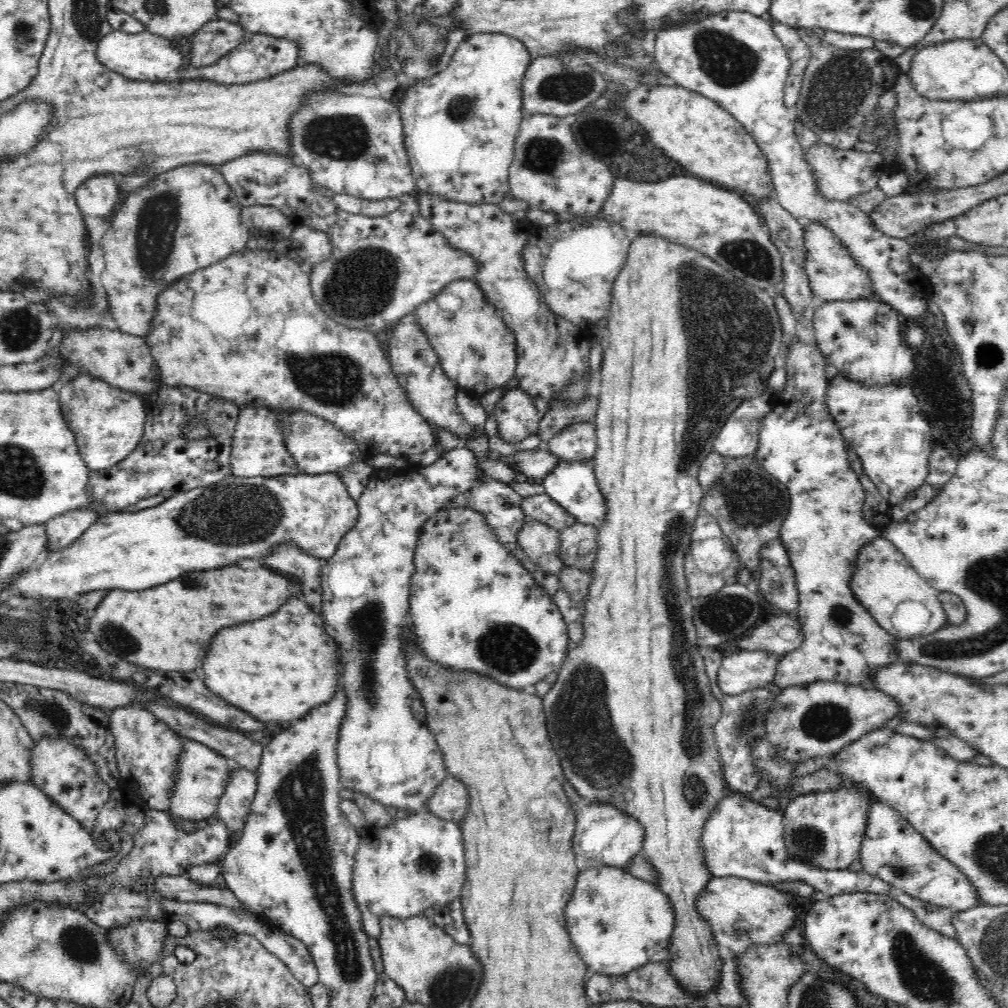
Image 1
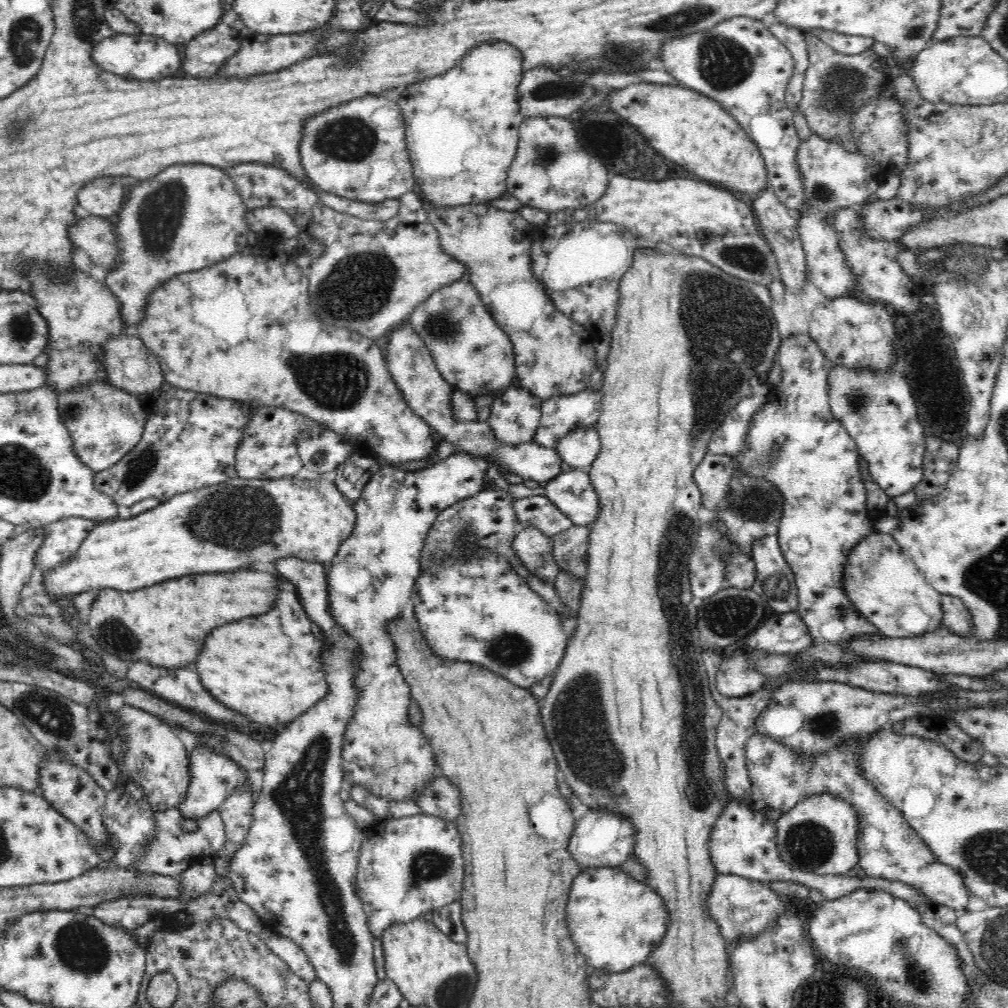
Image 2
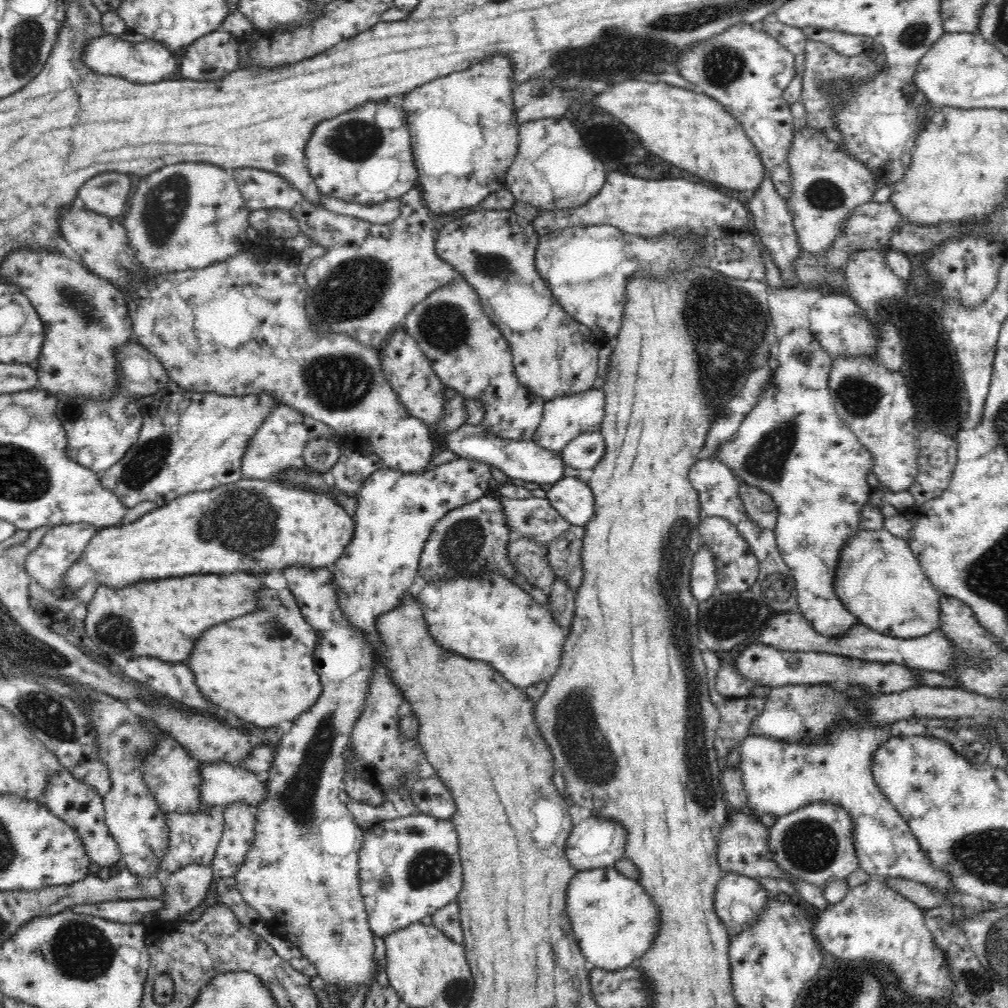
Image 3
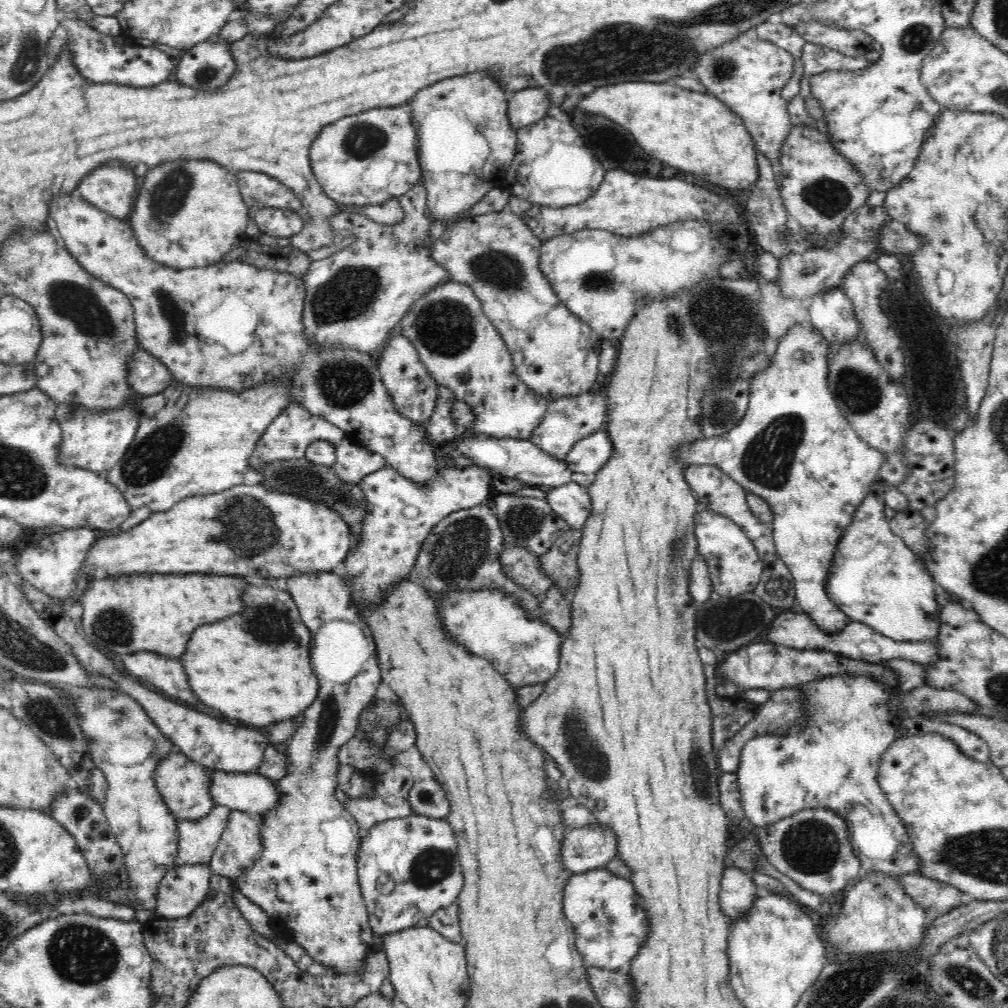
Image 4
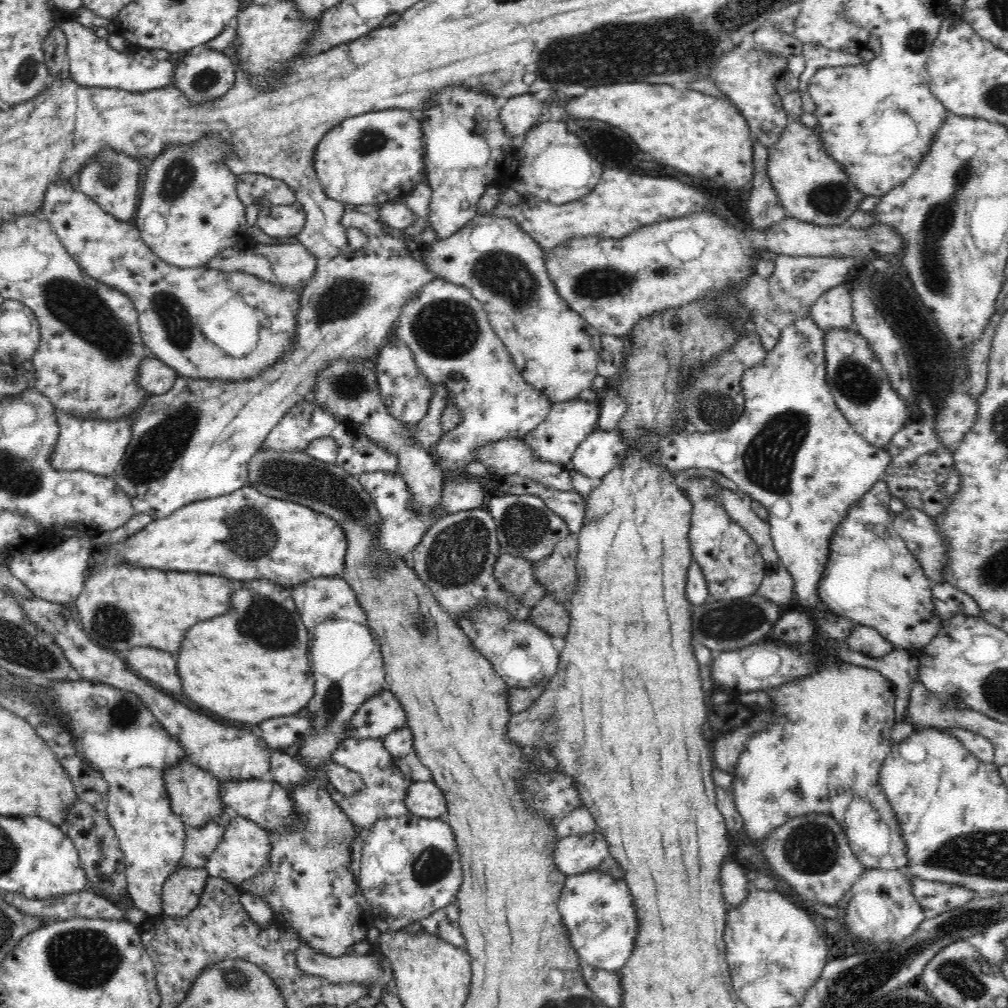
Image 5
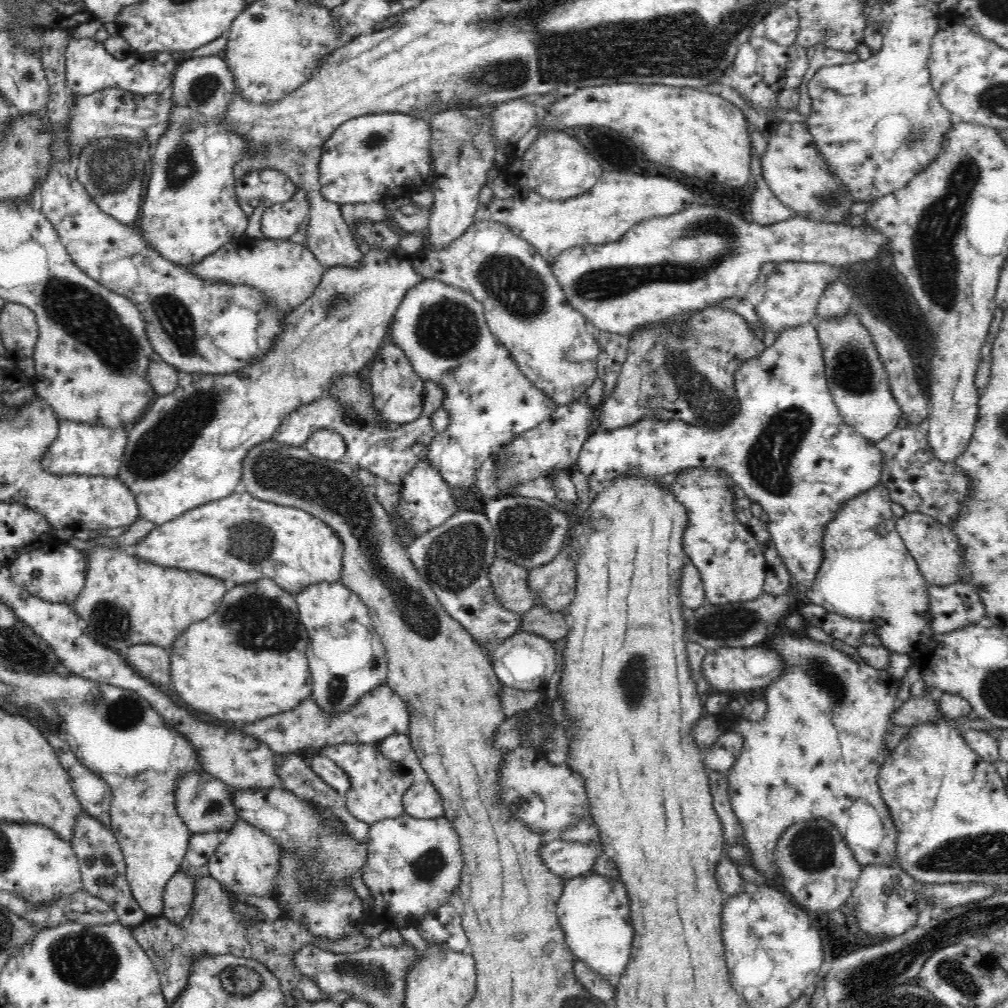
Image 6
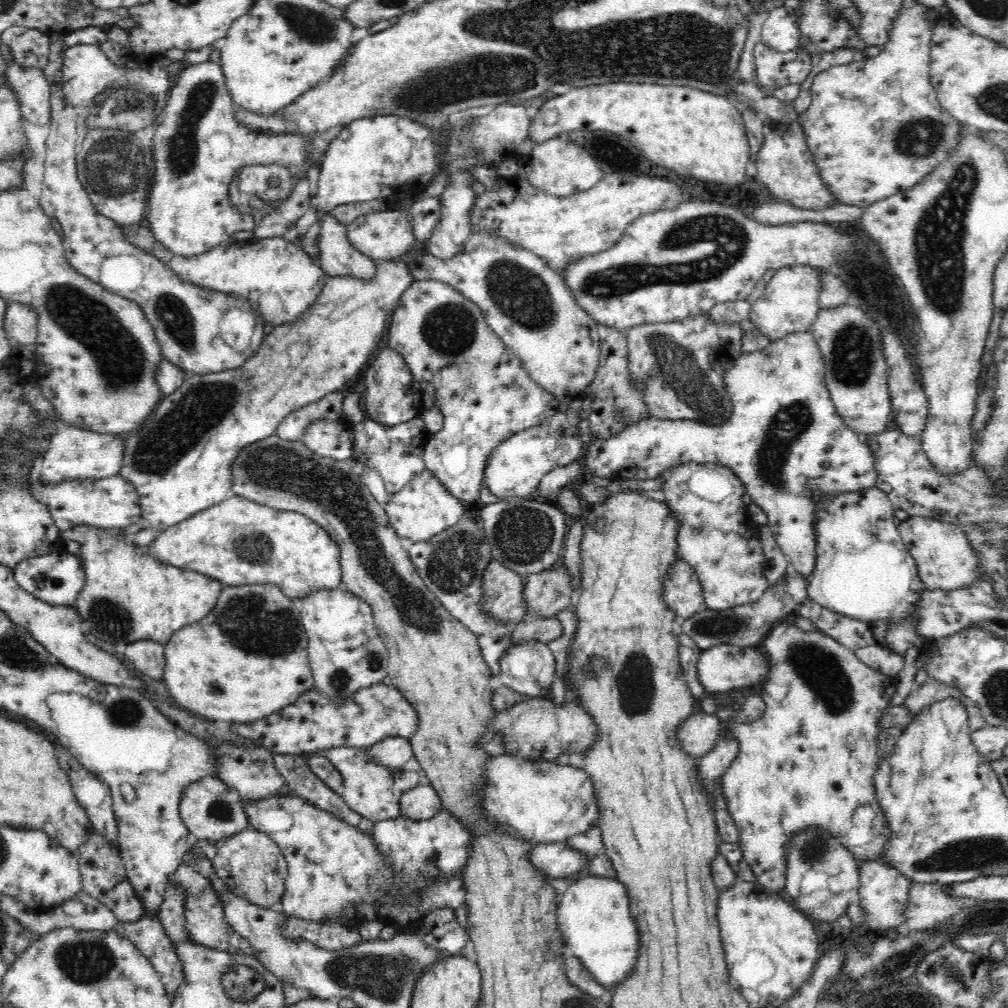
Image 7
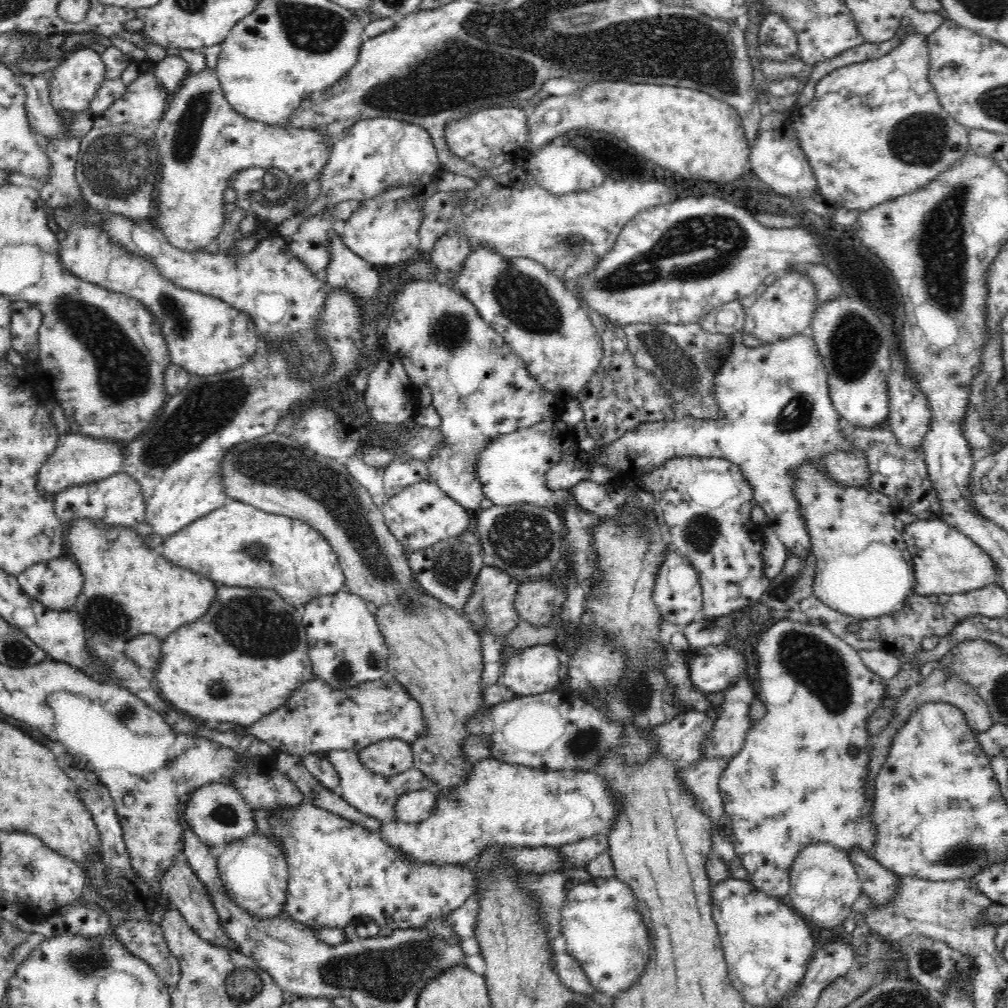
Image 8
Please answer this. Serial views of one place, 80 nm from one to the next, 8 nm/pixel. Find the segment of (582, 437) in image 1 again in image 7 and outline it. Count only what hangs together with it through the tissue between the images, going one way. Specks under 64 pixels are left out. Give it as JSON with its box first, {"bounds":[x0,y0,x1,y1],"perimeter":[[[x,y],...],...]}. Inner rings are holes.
{"bounds":[584,330,878,578],"perimeter":[[[808,330],[800,332],[792,332],[788,336],[784,336],[778,340],[772,341],[767,347],[756,350],[754,352],[745,353],[742,351],[738,358],[734,359],[734,362],[724,371],[723,381],[727,396],[732,405],[734,405],[732,416],[730,420],[720,426],[708,426],[708,424],[696,424],[692,420],[662,420],[651,417],[639,421],[637,424],[628,426],[623,432],[620,432],[616,437],[604,439],[593,439],[590,444],[586,446],[584,464],[586,472],[592,476],[601,477],[602,482],[606,482],[610,479],[621,477],[626,480],[639,480],[645,481],[648,479],[658,479],[662,472],[666,472],[668,468],[674,468],[678,464],[688,464],[690,462],[696,462],[697,464],[722,464],[727,468],[730,468],[734,474],[738,476],[738,479],[744,485],[746,494],[750,495],[752,502],[756,503],[767,514],[767,524],[770,530],[773,532],[777,546],[786,554],[788,562],[794,566],[794,569],[809,578],[812,571],[815,569],[816,564],[816,540],[815,532],[815,504],[818,497],[831,494],[844,494],[854,491],[863,491],[864,489],[875,487],[878,472],[876,471],[875,458],[870,451],[870,446],[864,442],[864,439],[860,434],[856,434],[854,430],[845,425],[844,420],[837,412],[835,405],[832,403],[832,399],[829,393],[825,381],[825,362],[819,349],[816,339],[813,337],[813,333]]]}

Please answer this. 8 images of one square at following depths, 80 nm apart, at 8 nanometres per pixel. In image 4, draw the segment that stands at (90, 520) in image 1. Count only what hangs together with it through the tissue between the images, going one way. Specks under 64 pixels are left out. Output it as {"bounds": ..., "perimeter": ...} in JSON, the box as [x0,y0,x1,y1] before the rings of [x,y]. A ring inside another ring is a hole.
{"bounds":[14,526,97,601],"perimeter":[[[82,526],[82,528],[66,528],[55,532],[40,540],[29,544],[24,550],[14,555],[17,572],[26,582],[30,582],[36,590],[48,594],[57,601],[71,601],[78,598],[83,589],[83,583],[76,579],[78,572],[86,560],[88,550],[97,542],[94,529]]]}

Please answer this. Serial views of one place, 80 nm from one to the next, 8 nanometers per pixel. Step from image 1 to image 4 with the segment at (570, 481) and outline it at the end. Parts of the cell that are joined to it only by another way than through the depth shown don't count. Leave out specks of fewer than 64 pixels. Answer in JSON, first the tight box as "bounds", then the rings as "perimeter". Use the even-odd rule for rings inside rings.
{"bounds":[546,482,591,530],"perimeter":[[[571,482],[553,488],[546,493],[553,511],[561,516],[571,528],[581,530],[591,513],[591,498],[586,486]]]}

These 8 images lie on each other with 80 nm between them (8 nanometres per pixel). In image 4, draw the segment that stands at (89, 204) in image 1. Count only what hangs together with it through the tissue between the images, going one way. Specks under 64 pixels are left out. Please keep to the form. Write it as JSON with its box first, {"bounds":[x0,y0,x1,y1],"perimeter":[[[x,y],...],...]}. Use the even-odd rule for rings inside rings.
{"bounds":[79,161,135,220],"perimeter":[[[108,161],[79,182],[82,199],[114,218],[127,220],[134,205],[135,169],[120,161]]]}

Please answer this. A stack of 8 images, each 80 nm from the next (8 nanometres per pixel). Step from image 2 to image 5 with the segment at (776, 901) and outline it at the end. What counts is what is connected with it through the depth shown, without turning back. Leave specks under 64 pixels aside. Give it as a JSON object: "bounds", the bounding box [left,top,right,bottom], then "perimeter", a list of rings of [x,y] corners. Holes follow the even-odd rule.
{"bounds":[720,862,750,909],"perimeter":[[[723,862],[720,871],[720,883],[727,909],[742,906],[750,892],[750,881],[745,875],[746,869],[734,862]]]}

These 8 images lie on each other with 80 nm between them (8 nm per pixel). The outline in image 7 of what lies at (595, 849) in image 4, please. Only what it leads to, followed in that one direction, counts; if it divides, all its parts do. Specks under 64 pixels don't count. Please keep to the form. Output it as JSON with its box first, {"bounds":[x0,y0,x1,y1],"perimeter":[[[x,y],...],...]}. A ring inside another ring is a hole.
{"bounds":[528,842,588,881],"perimeter":[[[542,842],[535,844],[529,852],[528,860],[533,868],[546,872],[553,881],[561,881],[567,876],[588,867],[587,856],[568,848],[565,842]]]}

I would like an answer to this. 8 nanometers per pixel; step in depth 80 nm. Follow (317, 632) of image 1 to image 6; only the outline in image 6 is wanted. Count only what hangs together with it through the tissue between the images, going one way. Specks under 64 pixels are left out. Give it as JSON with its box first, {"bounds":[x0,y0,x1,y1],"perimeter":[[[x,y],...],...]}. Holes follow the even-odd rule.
{"bounds":[166,578,313,722],"perimeter":[[[266,578],[242,586],[238,584],[226,591],[220,608],[212,616],[190,624],[176,638],[172,648],[166,650],[172,662],[170,678],[174,688],[169,689],[171,695],[174,698],[180,696],[194,710],[228,722],[256,722],[260,718],[297,707],[312,694],[313,680],[306,658],[309,636],[306,636],[302,622],[298,622],[299,606],[295,596],[295,593],[286,592],[273,580]]]}

